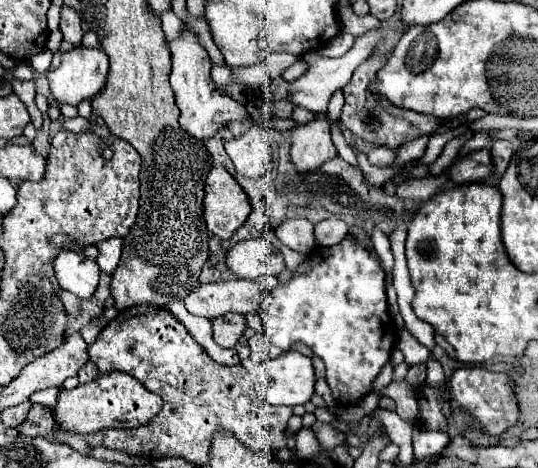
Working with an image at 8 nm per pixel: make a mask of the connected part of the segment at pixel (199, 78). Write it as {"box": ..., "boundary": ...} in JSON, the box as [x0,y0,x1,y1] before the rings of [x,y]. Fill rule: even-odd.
{"box":[170,24,248,140],"boundary":[[[184,24],[182,34],[170,42],[170,52],[172,52],[170,84],[174,88],[176,104],[180,108],[178,122],[190,136],[198,140],[211,138],[212,134],[216,134],[216,130],[226,122],[244,120],[248,116],[244,104],[232,100],[230,96],[220,96],[214,90],[214,82],[210,78],[210,58],[198,40],[198,34],[188,24]]]}

